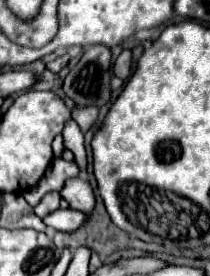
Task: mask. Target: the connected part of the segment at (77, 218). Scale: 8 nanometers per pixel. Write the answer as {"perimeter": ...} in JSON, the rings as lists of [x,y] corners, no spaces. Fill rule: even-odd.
{"perimeter":[[[56,209],[54,213],[46,215],[42,221],[48,225],[50,231],[76,231],[88,217],[76,209]]]}

